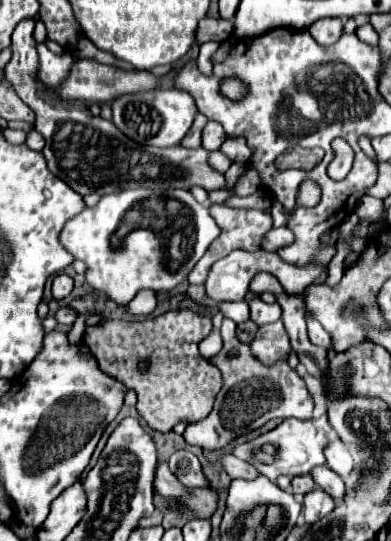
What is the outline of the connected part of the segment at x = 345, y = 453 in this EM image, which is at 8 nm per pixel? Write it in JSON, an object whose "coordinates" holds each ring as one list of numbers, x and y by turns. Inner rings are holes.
{"coordinates":[[332,439,328,443,328,449,324,449,324,457,326,457,326,465,334,469,342,479,350,477,354,469,354,459,350,449,340,439]]}

